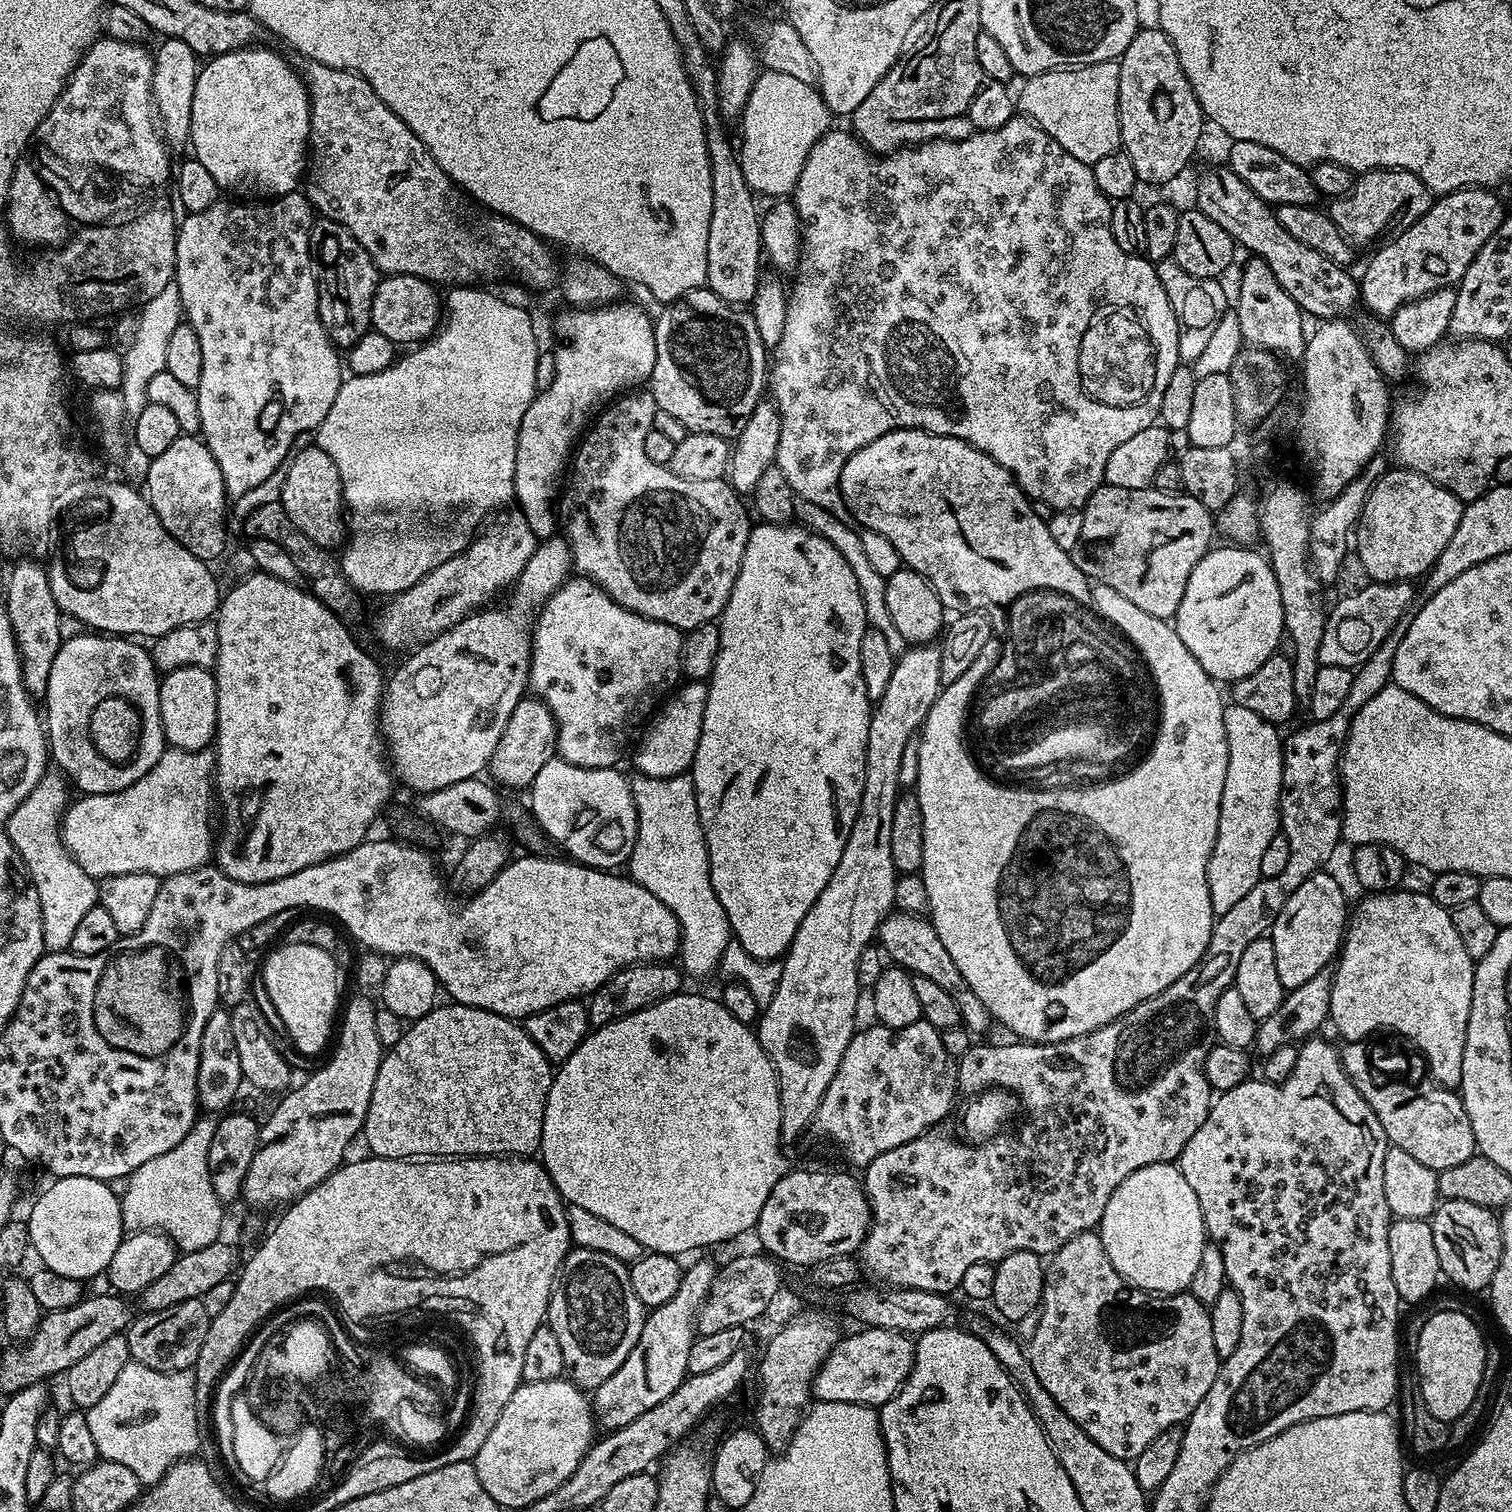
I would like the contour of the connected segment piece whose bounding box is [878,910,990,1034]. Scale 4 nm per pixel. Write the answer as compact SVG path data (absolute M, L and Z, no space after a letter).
M893 911L885 916L880 924L878 944L885 957L893 965L922 978L930 978L930 982L942 986L942 990L946 990L946 994L950 994L950 998L954 998L960 1011L962 1024L970 1033L977 1034L977 1032L987 1030L988 1024L990 1025L988 1011L982 1006L978 994L974 994L974 990L970 990L970 986L966 982L966 978L962 978L958 966L954 966L949 952L946 951L946 946L942 946L942 938L938 938L938 934L934 930L931 919L914 912Z

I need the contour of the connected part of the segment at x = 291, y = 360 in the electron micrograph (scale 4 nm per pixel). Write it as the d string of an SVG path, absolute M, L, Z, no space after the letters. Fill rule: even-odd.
M297 190L285 196L260 198L255 202L221 198L214 206L206 206L206 210L187 213L184 219L179 221L176 229L174 281L181 294L181 302L184 307L183 319L190 326L194 326L194 334L198 334L198 343L202 346L202 374L198 386L194 390L198 398L199 435L202 437L204 445L210 450L210 454L214 454L214 462L218 462L218 470L222 470L225 493L232 498L248 493L254 486L258 486L258 482L262 482L262 478L270 478L270 474L281 471L282 465L289 459L290 453L293 451L296 440L307 432L315 433L322 418L326 418L326 413L330 411L330 406L336 404L338 390L342 387L342 375L340 376L342 356L326 334L318 314L318 286L310 246L313 223L313 206L307 195L303 191Z

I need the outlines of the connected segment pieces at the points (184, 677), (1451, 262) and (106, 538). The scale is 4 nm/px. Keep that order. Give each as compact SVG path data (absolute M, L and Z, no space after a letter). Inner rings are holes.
M182 666L160 676L158 706L164 739L171 747L187 752L205 751L215 741L218 718L218 690L215 675L207 668Z
M1473 186L1459 188L1453 192L1443 193L1439 198L1433 199L1430 210L1414 222L1402 234L1392 237L1391 240L1381 243L1375 249L1372 261L1364 268L1364 277L1359 277L1359 299L1362 304L1373 312L1376 318L1391 318L1406 302L1422 298L1428 292L1439 288L1451 288L1459 285L1460 280L1466 274L1470 262L1486 246L1486 238L1498 230L1498 226L1504 220L1506 209L1504 204L1495 196L1493 189L1488 186Z
M121 483L100 488L108 517L78 529L72 536L73 558L96 564L100 581L93 588L79 588L62 561L47 565L50 590L54 590L54 602L58 602L61 613L89 624L97 633L125 638L155 638L187 624L211 621L222 599L222 588L216 585L208 569L211 567L167 532L139 487Z

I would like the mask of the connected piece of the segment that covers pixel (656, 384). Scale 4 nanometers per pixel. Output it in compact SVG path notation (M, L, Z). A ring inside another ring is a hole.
M707 286L690 290L671 301L654 320L656 330L656 357L650 381L650 391L659 411L682 422L689 432L718 434L735 438L750 422L754 406L766 392L766 349L758 334L751 311L718 298Z

